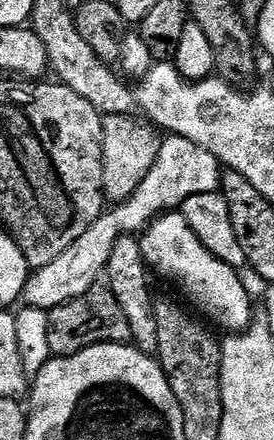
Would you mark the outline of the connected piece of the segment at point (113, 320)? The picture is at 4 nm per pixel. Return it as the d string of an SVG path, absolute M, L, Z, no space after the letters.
M107 285L90 287L81 297L46 312L45 319L47 319L47 347L51 350L50 354L55 357L75 355L86 347L98 343L132 342L129 321L126 320L125 313Z

